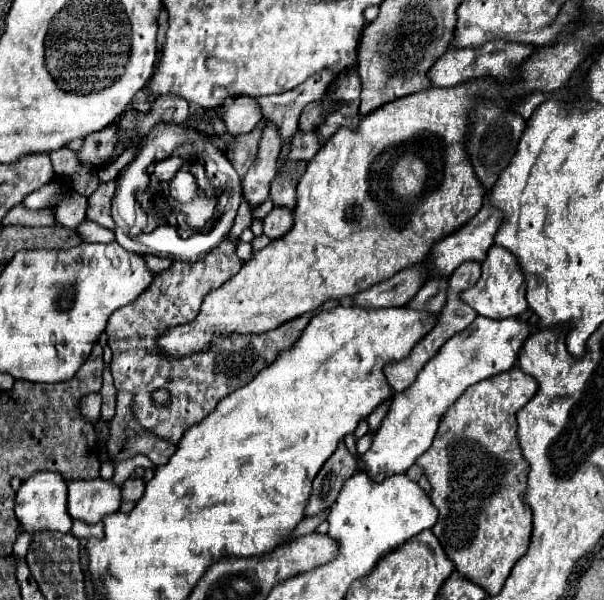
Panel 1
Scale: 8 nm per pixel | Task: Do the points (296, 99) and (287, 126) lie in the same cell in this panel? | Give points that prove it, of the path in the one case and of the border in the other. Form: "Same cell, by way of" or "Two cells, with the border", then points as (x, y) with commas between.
Same cell, by way of (292, 113)

